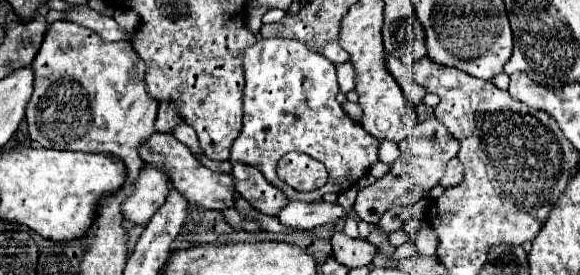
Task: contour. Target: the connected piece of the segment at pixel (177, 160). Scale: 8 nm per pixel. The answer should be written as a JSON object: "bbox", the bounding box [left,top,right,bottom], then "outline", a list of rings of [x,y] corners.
{"bbox":[138,132,260,232],"outline":[[[154,132],[144,144],[140,144],[138,152],[140,152],[140,158],[144,160],[146,166],[154,166],[154,168],[166,172],[168,178],[170,178],[170,182],[176,184],[176,188],[188,198],[188,202],[198,202],[206,210],[218,210],[218,212],[222,212],[222,216],[226,218],[226,222],[232,224],[238,230],[248,230],[248,232],[258,232],[260,230],[256,222],[250,222],[250,220],[242,218],[236,212],[234,202],[232,202],[232,194],[234,194],[232,176],[220,174],[220,172],[212,172],[212,170],[204,168],[194,158],[194,154],[186,148],[186,144],[182,144],[180,140],[176,140],[172,134],[164,136],[164,132]]]}

